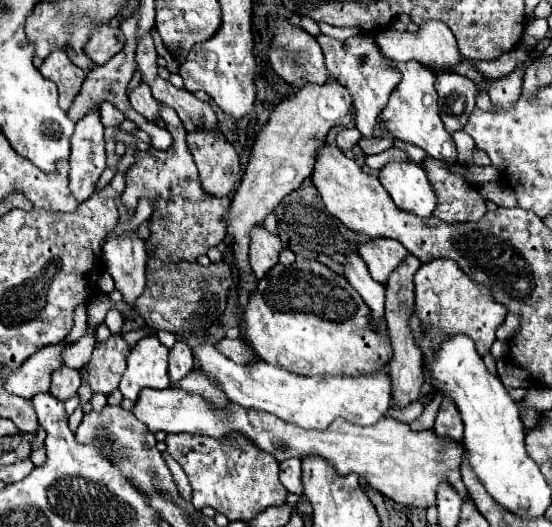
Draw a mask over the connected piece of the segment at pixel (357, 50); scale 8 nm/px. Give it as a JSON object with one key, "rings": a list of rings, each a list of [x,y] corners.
{"rings":[[[319,34],[317,42],[323,48],[329,76],[335,78],[341,86],[345,86],[349,90],[351,98],[353,98],[357,130],[363,136],[371,138],[373,128],[377,126],[377,118],[379,118],[381,110],[385,108],[385,104],[389,100],[389,94],[393,92],[393,88],[399,82],[397,70],[385,66],[381,50],[377,50],[375,40],[369,38],[369,36],[355,36],[355,38],[349,38],[349,40],[335,40],[335,38],[329,38],[325,34]]]}

